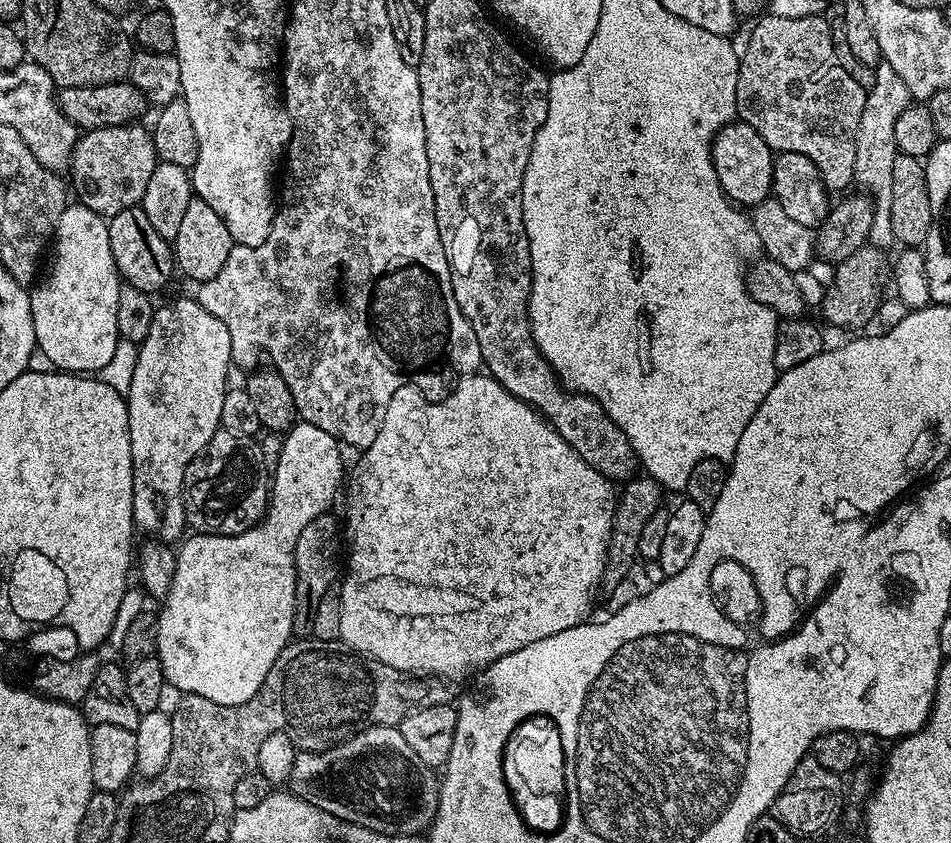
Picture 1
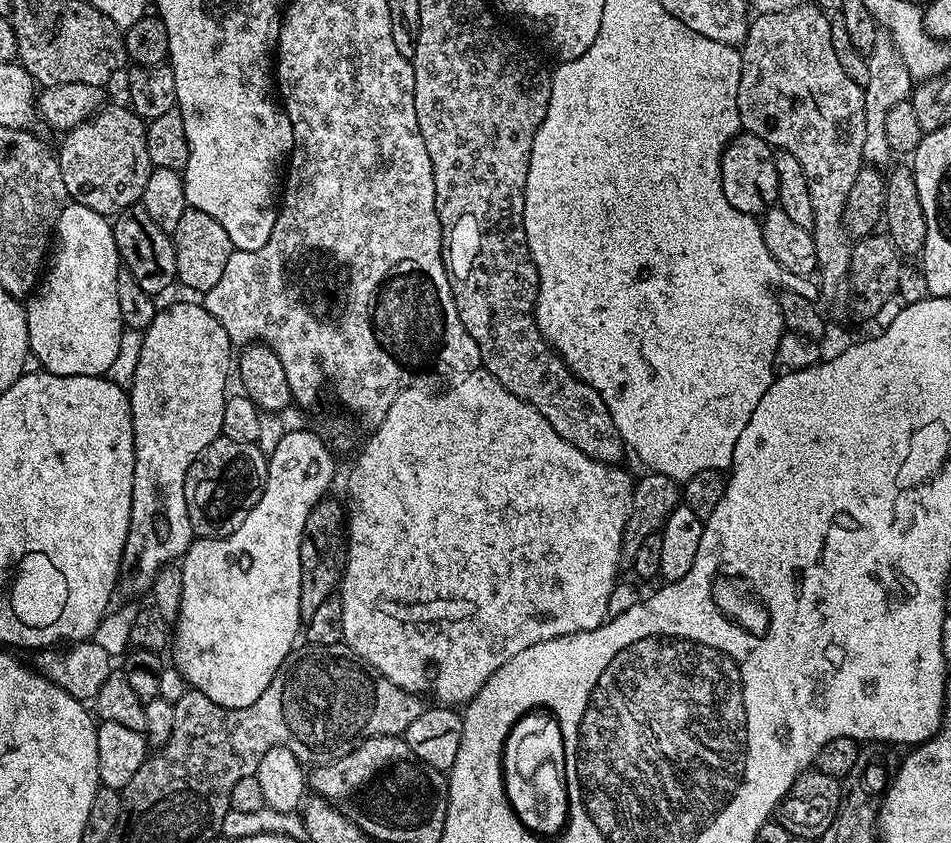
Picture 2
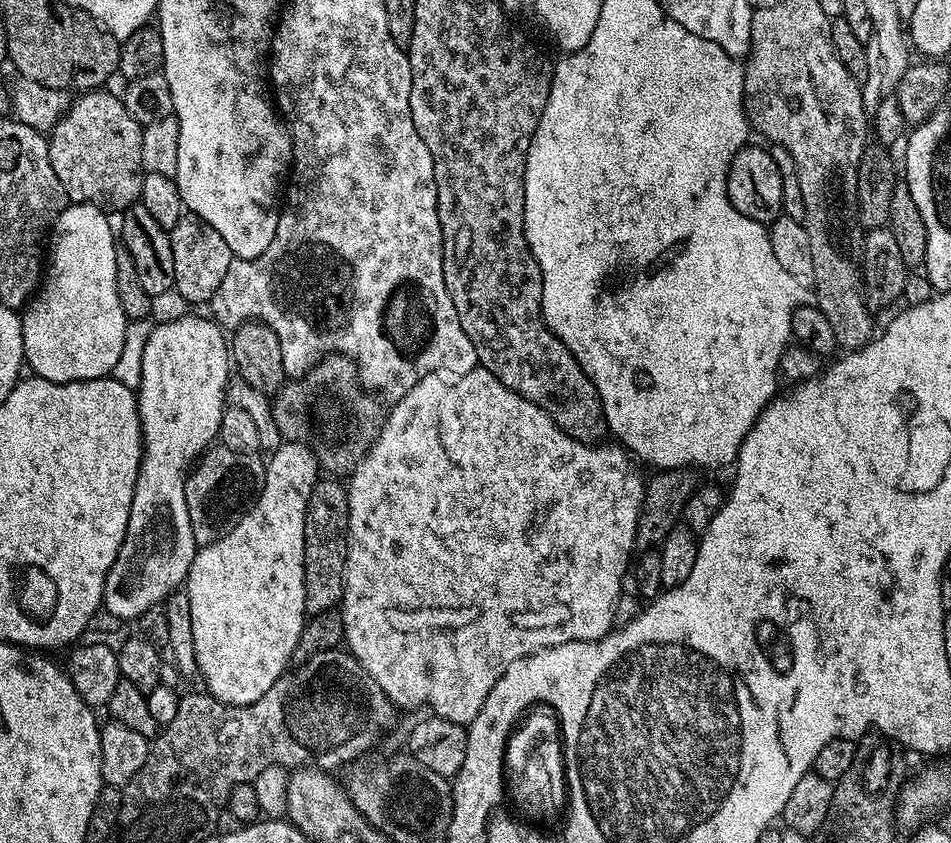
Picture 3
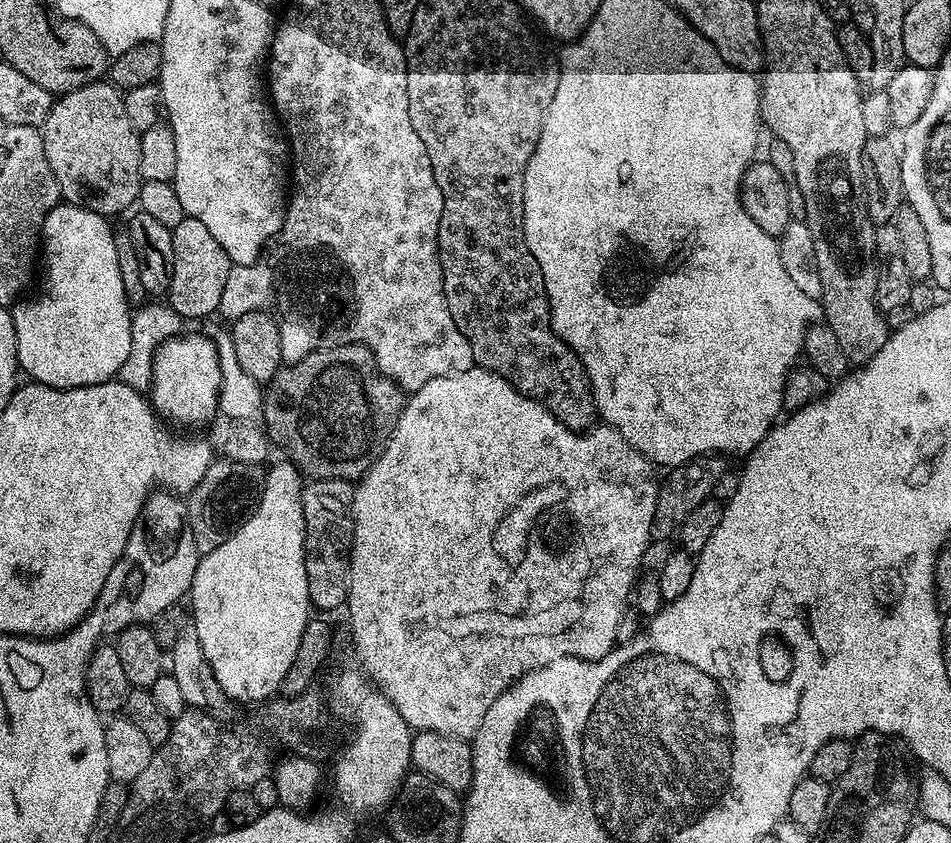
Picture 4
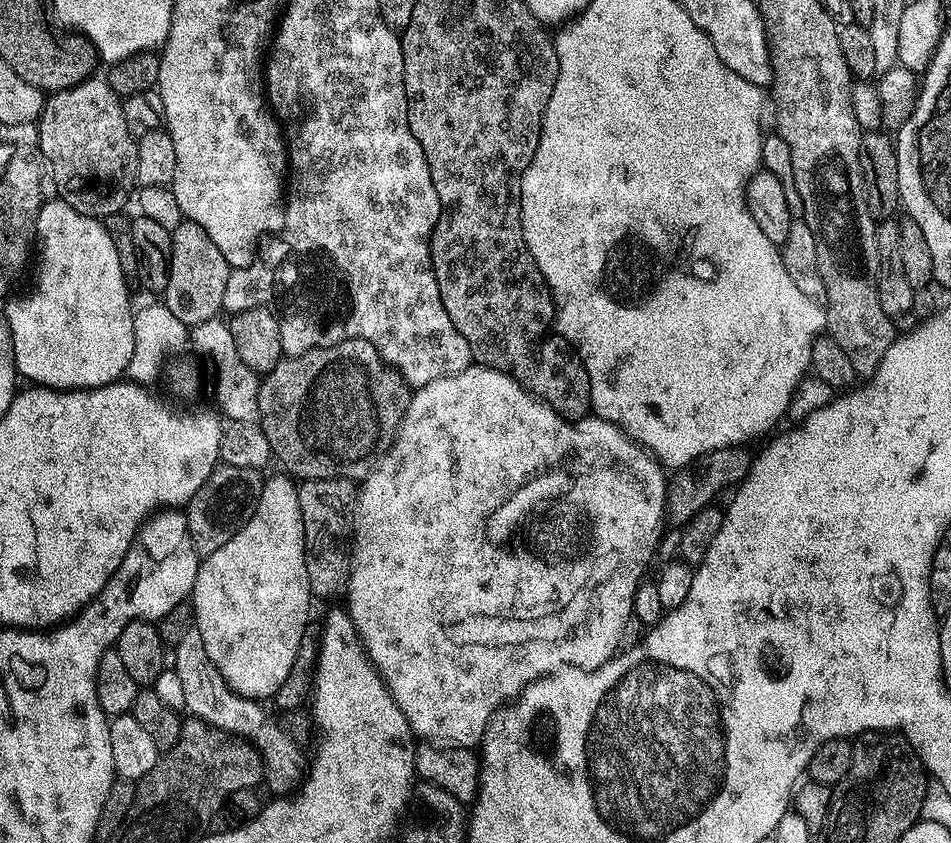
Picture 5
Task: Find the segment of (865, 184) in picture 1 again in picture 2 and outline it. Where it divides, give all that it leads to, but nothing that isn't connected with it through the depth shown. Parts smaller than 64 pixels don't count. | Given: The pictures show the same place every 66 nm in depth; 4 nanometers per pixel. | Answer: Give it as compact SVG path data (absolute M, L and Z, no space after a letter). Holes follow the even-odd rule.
M877 35L872 49L867 52L868 69L870 78L863 84L864 113L866 114L866 138L862 141L862 154L864 163L868 166L883 166L888 159L894 156L890 142L886 140L886 117L890 110L898 106L898 102L911 97L914 81L910 70L906 70L906 62L902 62L902 54L894 46L888 35Z

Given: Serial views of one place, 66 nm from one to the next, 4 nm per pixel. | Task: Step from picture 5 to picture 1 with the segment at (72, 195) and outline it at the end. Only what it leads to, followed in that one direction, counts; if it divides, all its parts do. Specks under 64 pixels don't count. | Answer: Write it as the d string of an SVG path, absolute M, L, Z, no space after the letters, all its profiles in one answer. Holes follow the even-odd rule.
M143 123L123 124L122 126L106 126L85 131L77 139L76 148L72 151L70 161L70 188L75 199L94 210L99 216L111 218L114 214L122 214L122 210L135 208L143 201L146 186L150 182L150 174L154 174L158 163L151 131L143 128Z

